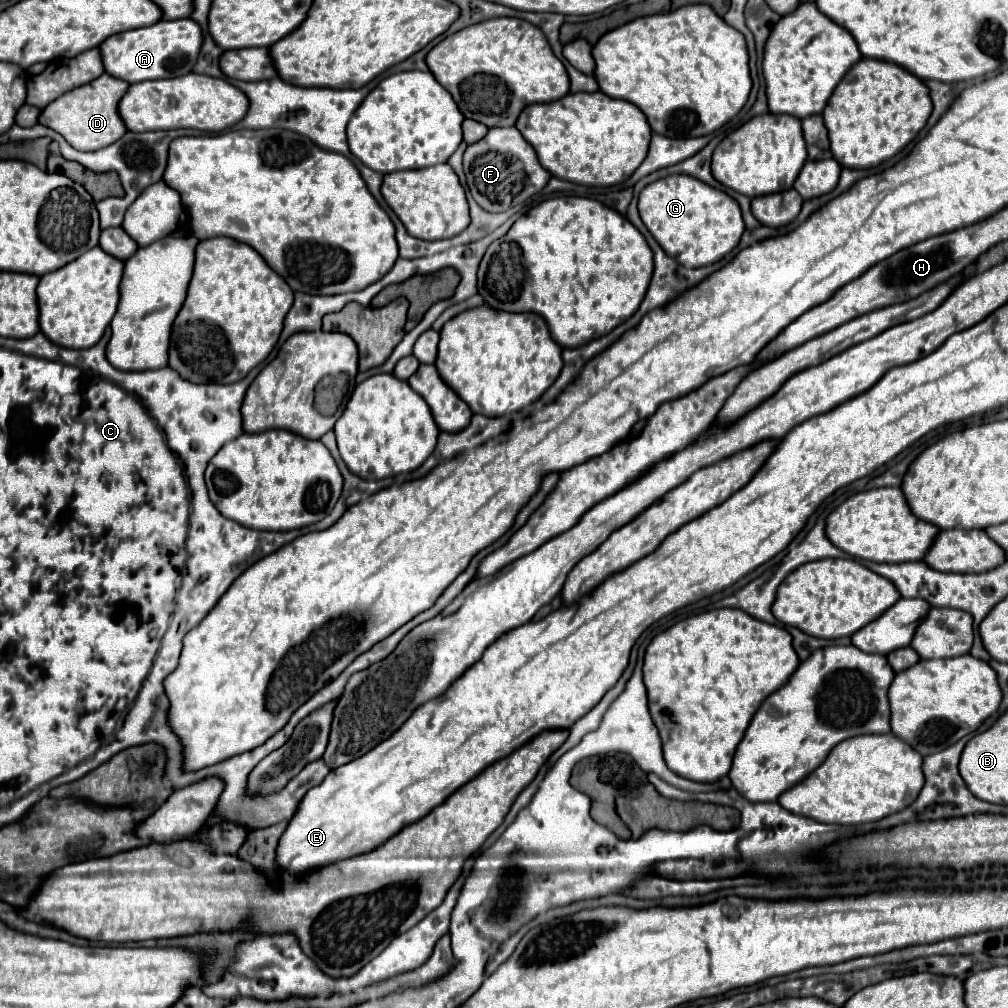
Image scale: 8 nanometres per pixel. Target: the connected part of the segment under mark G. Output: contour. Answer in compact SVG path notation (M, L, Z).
M685 174L667 176L645 186L639 194L639 214L665 254L693 268L721 260L739 244L745 230L741 208L731 196Z

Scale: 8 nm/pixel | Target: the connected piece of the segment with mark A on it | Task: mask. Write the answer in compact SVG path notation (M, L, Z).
M183 18L183 20L159 20L153 26L115 34L109 40L105 40L99 48L105 72L129 84L135 84L157 78L185 76L193 72L193 64L197 64L201 44L203 44L201 26L193 24L193 20L189 18Z

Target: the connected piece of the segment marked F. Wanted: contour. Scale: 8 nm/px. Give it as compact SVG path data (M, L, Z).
M491 128L483 140L467 146L463 156L463 170L471 196L483 210L489 212L505 212L525 202L551 178L551 174L541 168L535 150L525 142L517 128Z

